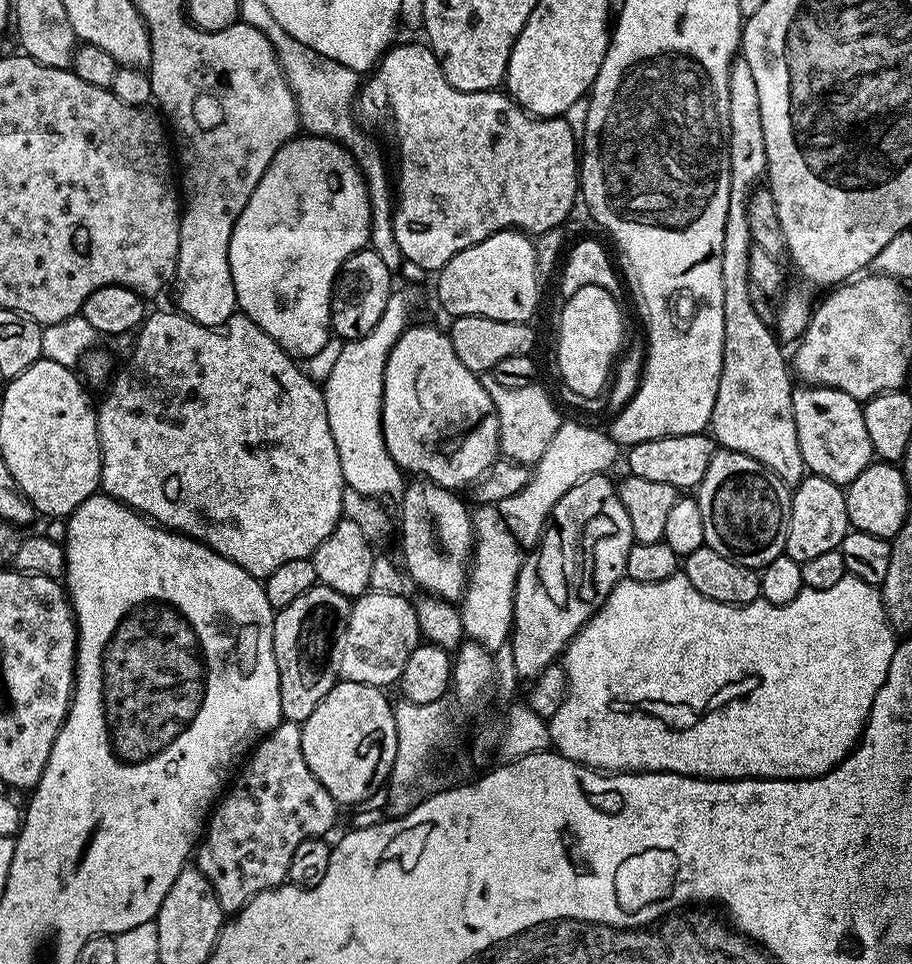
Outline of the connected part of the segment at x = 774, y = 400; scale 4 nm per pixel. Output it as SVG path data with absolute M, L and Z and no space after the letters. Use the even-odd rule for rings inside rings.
M742 58L733 60L730 70L728 153L730 206L722 238L724 353L710 432L721 449L746 454L762 462L762 466L769 468L783 484L795 486L804 479L806 469L802 450L798 450L798 434L794 426L794 383L790 364L786 352L784 356L779 348L781 345L775 331L754 314L749 301L748 271L750 250L754 245L748 221L748 198L753 187L765 179L768 163L766 137L762 130L762 106L758 106L758 86L750 66Z

